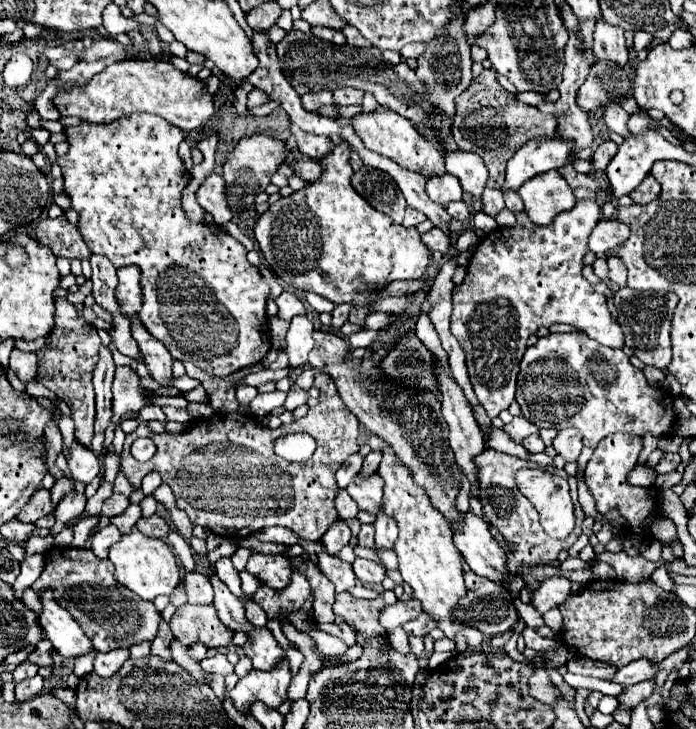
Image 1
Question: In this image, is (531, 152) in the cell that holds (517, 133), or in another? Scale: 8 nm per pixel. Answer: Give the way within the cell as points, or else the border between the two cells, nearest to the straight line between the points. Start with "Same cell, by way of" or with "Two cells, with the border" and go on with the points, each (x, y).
Two cells, with the border (501, 189), (502, 183), (505, 181), (507, 162), (517, 153), (518, 149), (525, 146), (527, 142), (536, 141), (536, 139), (555, 139), (559, 136)

